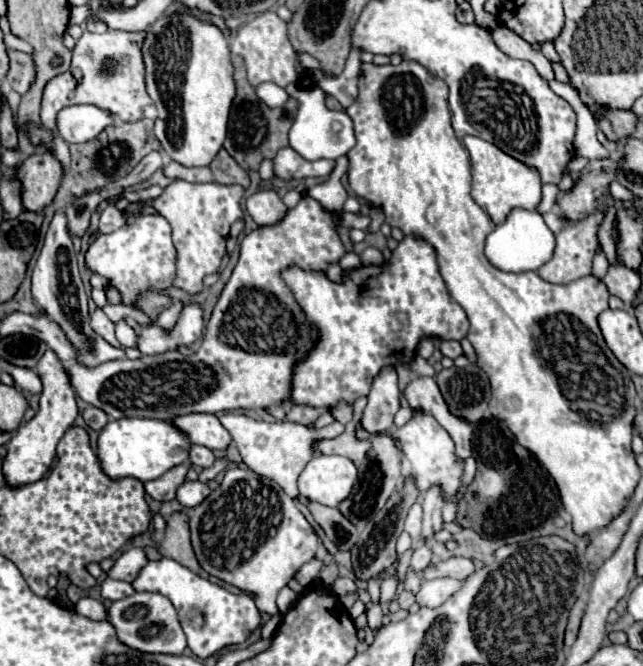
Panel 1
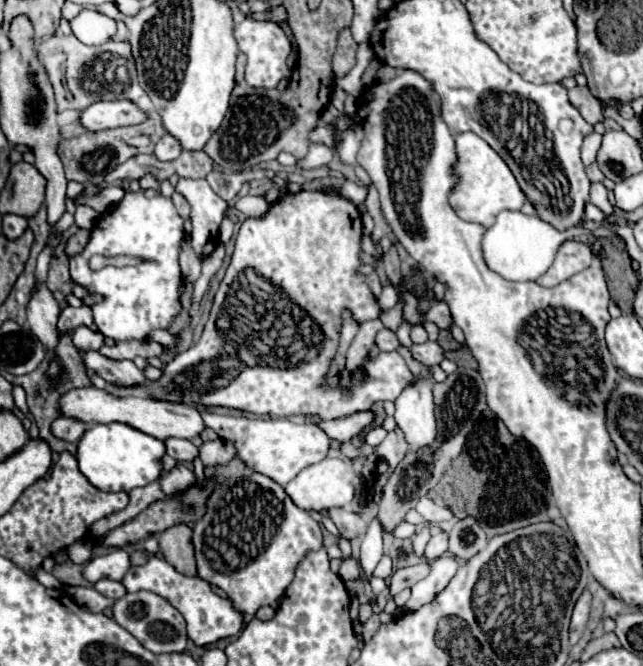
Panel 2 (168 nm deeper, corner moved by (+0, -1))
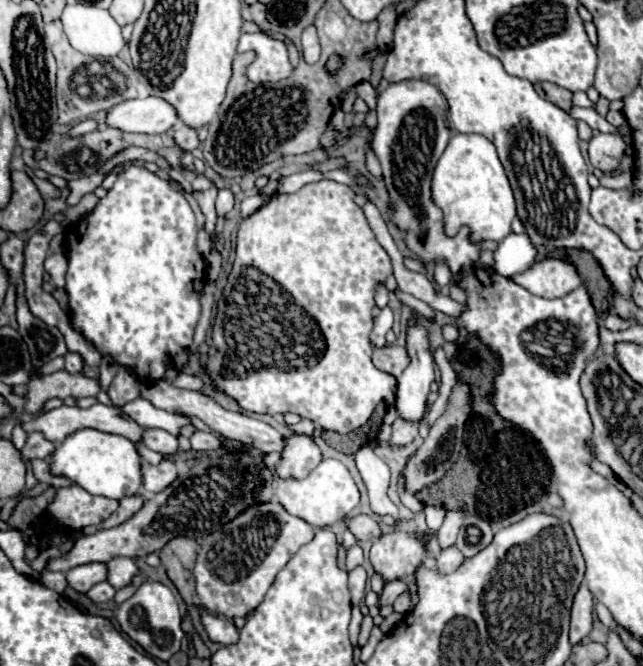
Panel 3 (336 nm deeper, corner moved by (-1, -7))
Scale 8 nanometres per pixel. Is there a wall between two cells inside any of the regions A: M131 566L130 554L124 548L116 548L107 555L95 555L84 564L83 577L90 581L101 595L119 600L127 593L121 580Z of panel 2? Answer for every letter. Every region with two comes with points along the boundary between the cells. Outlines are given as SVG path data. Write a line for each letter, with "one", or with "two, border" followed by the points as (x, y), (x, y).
A: two, border (120, 581), (112, 578), (101, 578), (93, 584)

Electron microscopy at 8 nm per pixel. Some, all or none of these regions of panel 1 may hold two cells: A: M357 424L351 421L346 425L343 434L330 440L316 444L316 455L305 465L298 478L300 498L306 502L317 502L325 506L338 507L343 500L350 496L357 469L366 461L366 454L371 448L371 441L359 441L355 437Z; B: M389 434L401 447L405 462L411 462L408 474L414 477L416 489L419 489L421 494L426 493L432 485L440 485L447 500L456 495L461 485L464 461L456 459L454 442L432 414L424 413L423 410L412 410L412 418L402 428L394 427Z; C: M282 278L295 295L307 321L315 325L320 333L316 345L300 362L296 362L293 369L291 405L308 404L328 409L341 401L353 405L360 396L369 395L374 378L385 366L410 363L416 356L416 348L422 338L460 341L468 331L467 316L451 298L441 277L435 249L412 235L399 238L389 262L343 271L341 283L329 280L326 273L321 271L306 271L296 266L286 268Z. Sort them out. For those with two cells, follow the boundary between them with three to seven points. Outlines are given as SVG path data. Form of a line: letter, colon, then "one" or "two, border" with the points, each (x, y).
A: two, border (317, 452), (345, 455), (358, 466)
B: one
C: one

